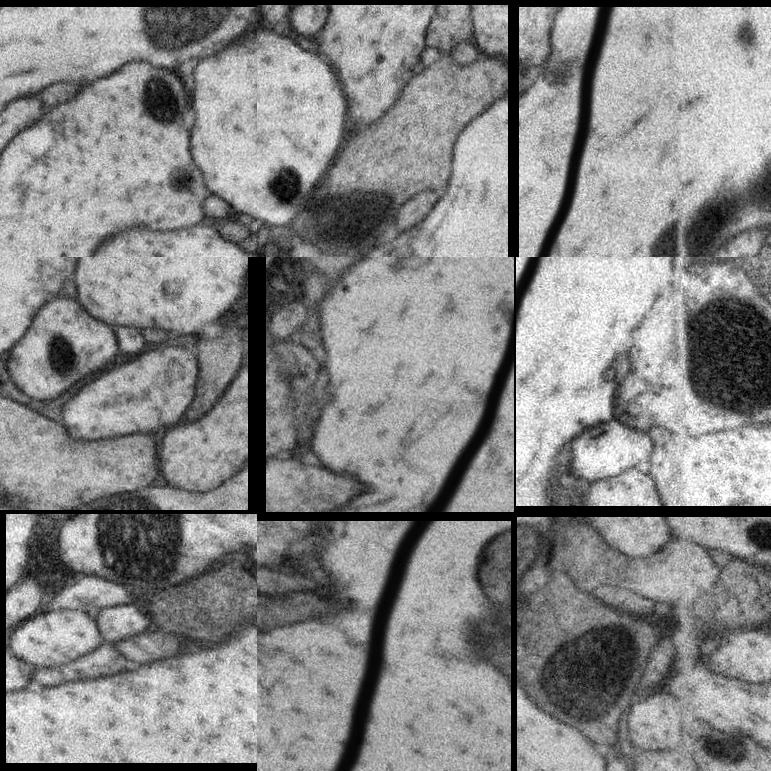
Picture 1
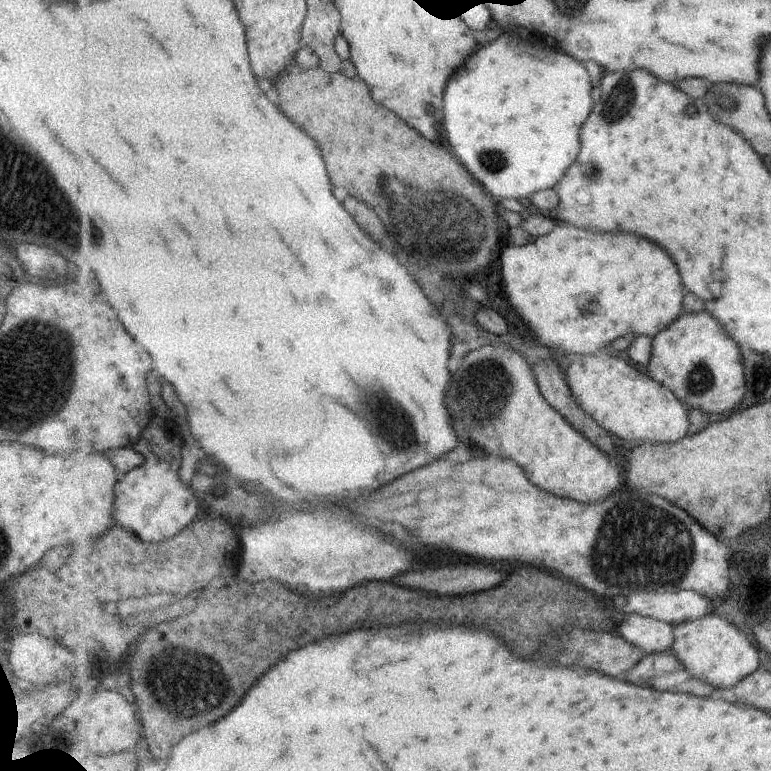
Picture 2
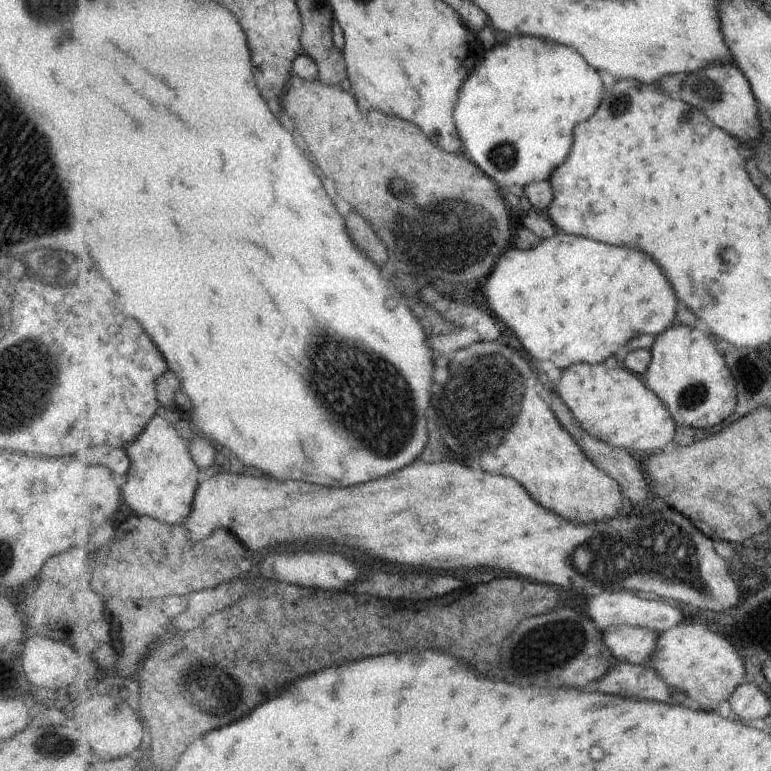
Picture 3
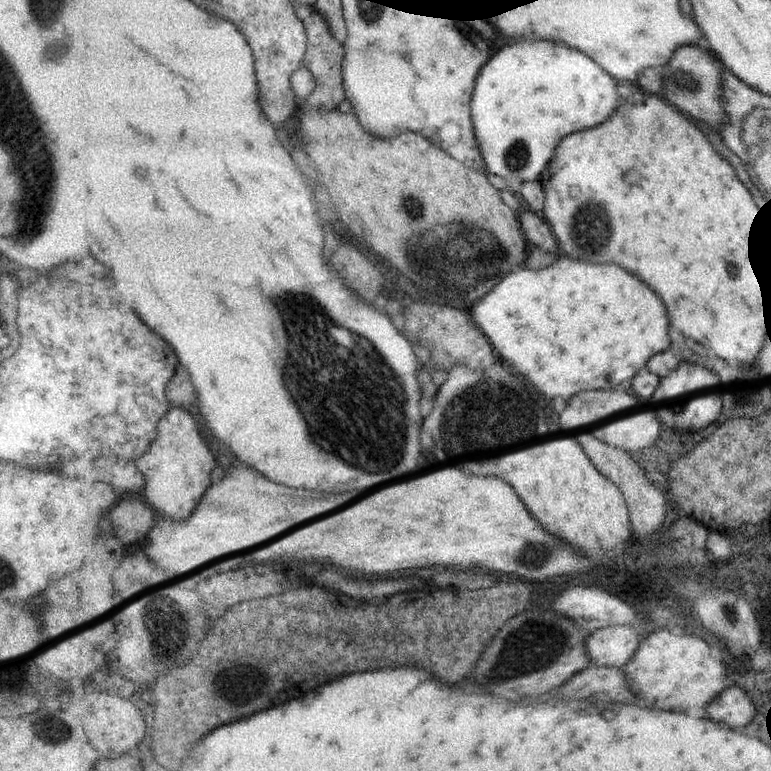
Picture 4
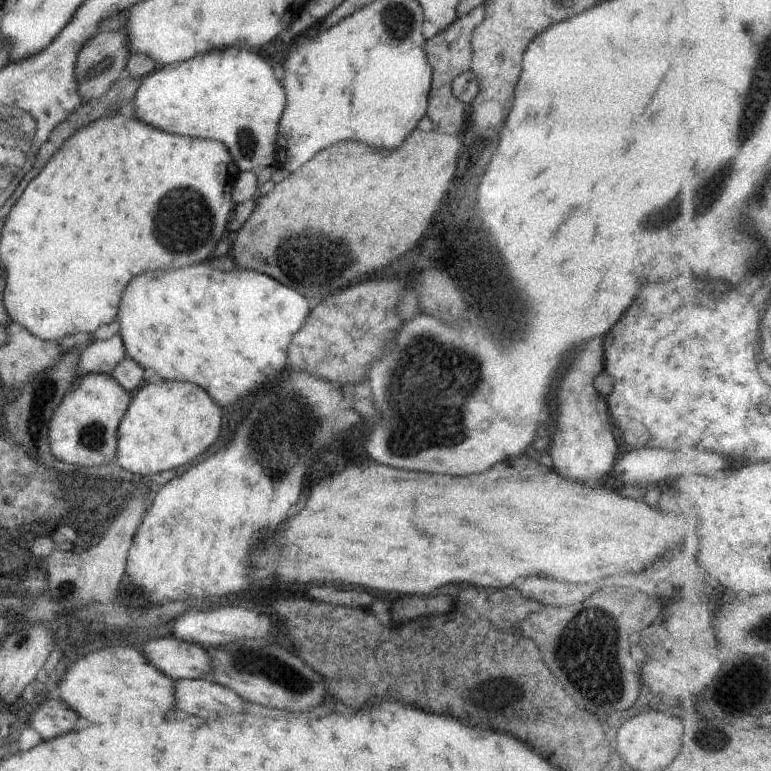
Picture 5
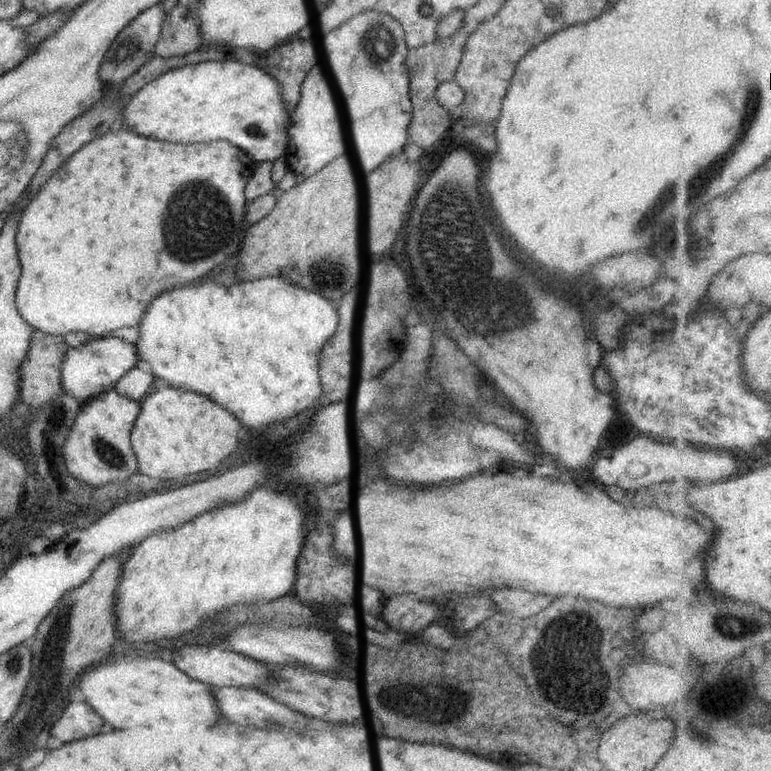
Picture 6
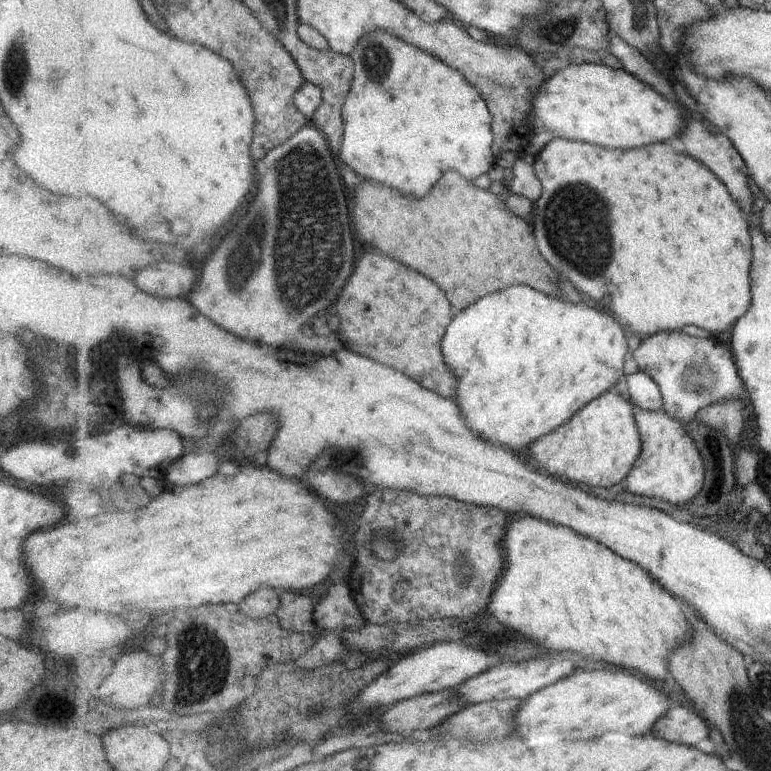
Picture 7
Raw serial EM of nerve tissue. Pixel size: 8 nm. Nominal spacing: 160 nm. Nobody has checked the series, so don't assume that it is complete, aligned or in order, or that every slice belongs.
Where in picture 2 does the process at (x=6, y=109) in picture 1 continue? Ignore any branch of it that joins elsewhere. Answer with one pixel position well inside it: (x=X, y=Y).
(x=744, y=106)

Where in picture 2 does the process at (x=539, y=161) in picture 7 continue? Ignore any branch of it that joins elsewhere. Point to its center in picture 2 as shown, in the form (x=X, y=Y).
(x=651, y=162)

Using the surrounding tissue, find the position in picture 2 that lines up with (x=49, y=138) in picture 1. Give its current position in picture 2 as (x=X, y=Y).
(x=724, y=130)

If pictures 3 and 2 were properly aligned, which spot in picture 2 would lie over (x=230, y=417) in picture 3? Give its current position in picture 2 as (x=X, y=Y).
(x=230, y=417)

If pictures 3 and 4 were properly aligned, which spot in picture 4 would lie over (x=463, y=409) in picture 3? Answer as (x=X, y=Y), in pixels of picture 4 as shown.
(x=469, y=425)

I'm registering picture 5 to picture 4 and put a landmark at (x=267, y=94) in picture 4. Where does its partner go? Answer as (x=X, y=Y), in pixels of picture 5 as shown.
(x=505, y=89)

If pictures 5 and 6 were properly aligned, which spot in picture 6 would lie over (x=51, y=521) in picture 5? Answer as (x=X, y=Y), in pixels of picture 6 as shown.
(x=55, y=521)

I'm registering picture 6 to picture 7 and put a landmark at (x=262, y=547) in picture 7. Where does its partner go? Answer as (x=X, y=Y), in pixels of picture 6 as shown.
(x=497, y=548)

